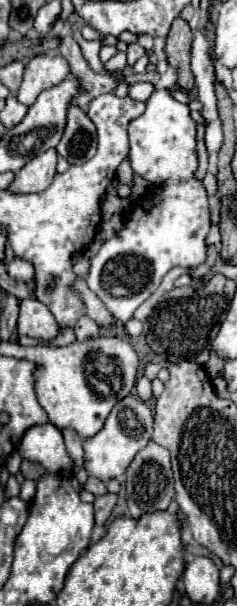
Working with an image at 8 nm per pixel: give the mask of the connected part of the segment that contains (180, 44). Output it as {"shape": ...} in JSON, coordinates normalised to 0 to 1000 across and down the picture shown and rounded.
{"shape":[[[747,28],[730,35],[730,41],[722,41],[722,48],[713,48],[696,87],[705,87],[713,107],[747,120],[747,140],[772,150],[789,150],[789,153],[823,140],[814,117],[797,111],[797,101],[806,101],[806,68],[814,68],[814,54],[806,54],[789,35],[772,35],[764,28]]]}

